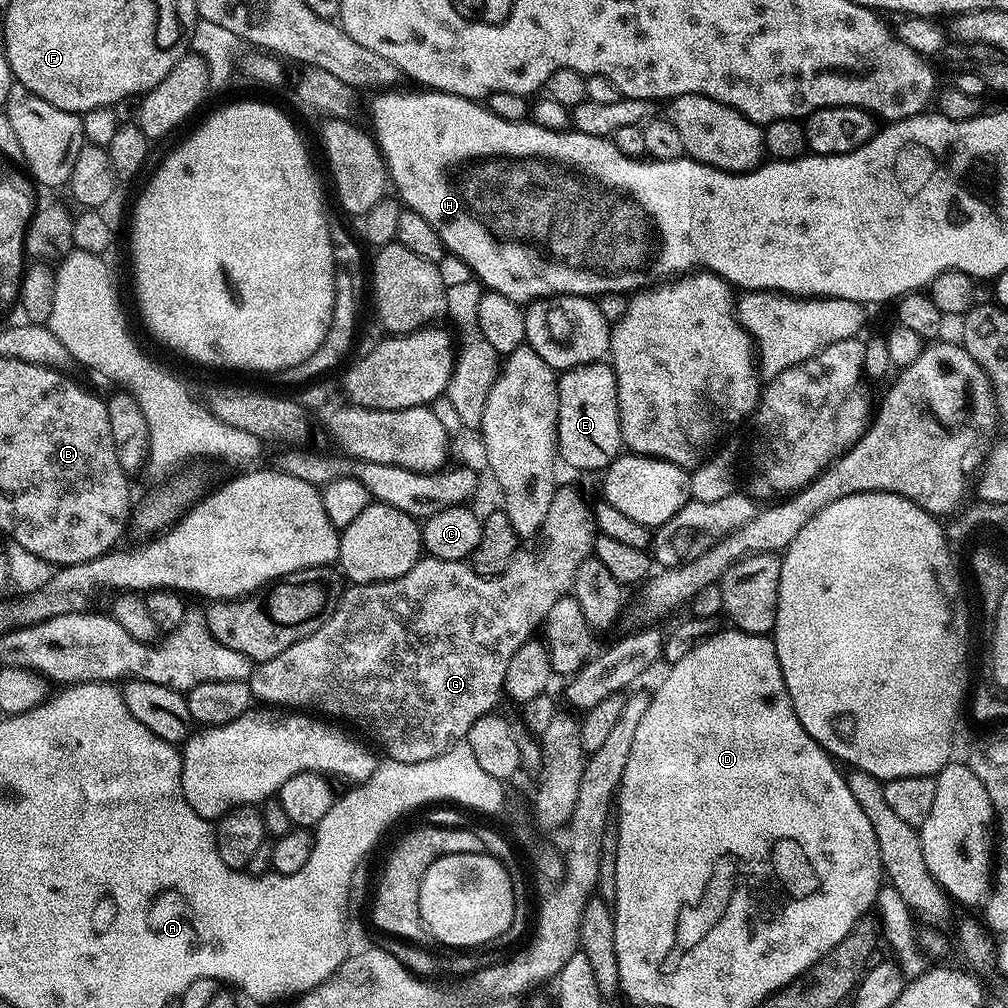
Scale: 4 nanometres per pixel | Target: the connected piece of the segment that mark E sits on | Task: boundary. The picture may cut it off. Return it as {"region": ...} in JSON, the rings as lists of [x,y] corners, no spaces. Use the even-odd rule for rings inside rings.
{"region":[[[604,360],[579,364],[573,368],[563,369],[559,373],[556,389],[558,390],[556,446],[559,459],[563,463],[565,460],[572,468],[599,473],[622,452],[616,371],[611,363]]]}

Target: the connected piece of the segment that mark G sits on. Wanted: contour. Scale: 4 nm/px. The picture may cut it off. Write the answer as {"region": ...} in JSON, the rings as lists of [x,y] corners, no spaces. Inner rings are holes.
{"region":[[[557,487],[554,498],[550,502],[550,510],[546,510],[546,518],[542,522],[540,531],[534,537],[536,545],[533,548],[521,547],[514,554],[510,566],[500,576],[480,576],[471,566],[471,563],[463,560],[443,560],[425,555],[406,574],[402,574],[393,580],[383,580],[373,584],[352,584],[345,587],[340,594],[340,601],[325,624],[318,626],[314,634],[294,642],[290,650],[282,650],[278,658],[259,661],[252,669],[252,694],[261,705],[275,706],[284,710],[307,710],[309,713],[319,713],[321,717],[332,722],[340,722],[344,719],[345,725],[355,722],[357,733],[365,732],[377,749],[384,751],[383,755],[390,760],[398,762],[426,762],[430,758],[438,758],[447,752],[454,742],[465,739],[468,731],[478,718],[491,713],[496,708],[495,704],[502,699],[501,692],[504,689],[507,667],[511,659],[517,654],[520,647],[532,637],[532,630],[543,625],[545,618],[550,614],[550,606],[558,602],[558,598],[569,595],[572,591],[574,574],[584,559],[593,555],[594,545],[598,529],[594,515],[593,505],[584,501],[584,496],[576,488]]]}

